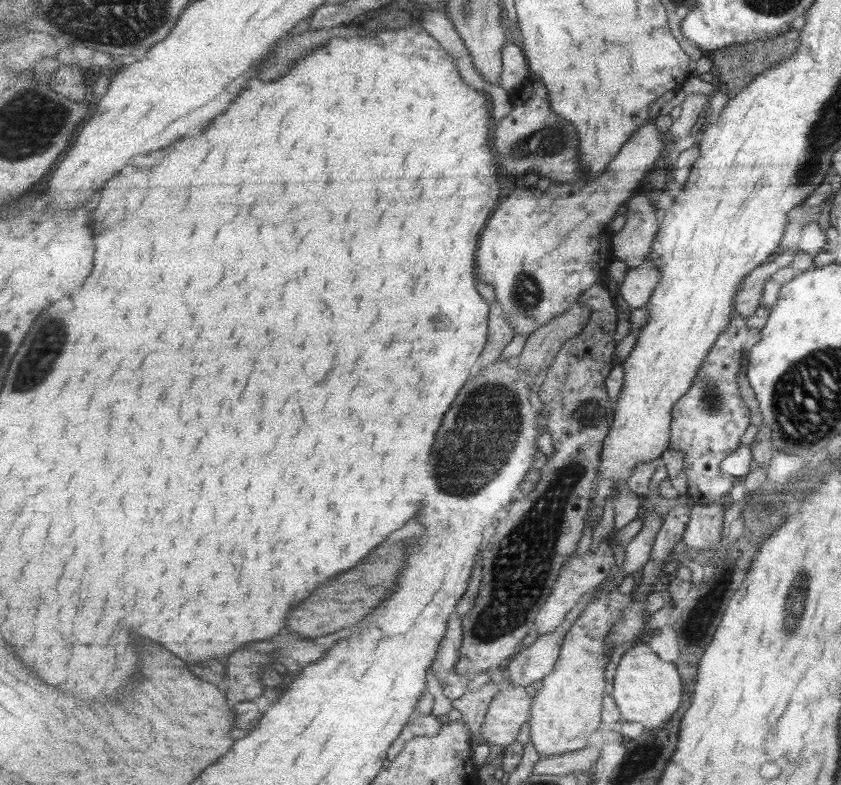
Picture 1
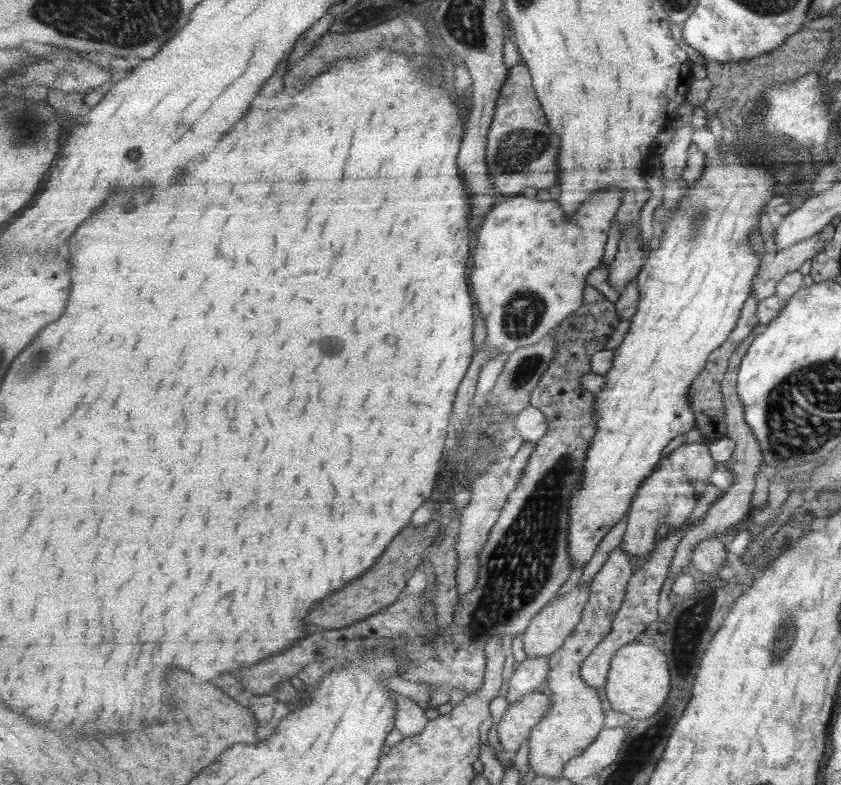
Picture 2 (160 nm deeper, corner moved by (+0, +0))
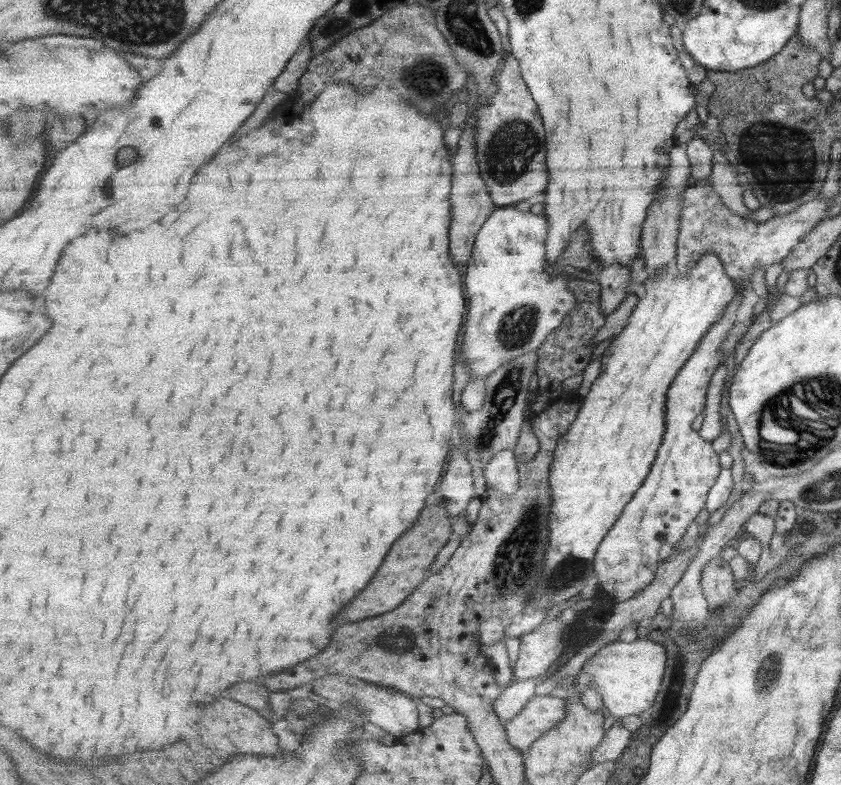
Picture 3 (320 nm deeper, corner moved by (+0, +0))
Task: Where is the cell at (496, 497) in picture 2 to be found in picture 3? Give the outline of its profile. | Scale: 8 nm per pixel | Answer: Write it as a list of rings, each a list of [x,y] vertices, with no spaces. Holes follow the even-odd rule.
[[[514,449],[498,452],[486,466],[484,477],[490,489],[499,491],[499,494],[511,496],[519,490],[520,474],[518,458]]]

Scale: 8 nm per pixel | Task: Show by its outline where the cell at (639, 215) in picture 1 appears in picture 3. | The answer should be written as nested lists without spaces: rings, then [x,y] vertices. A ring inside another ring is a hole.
[[[629,264],[604,267],[600,272],[599,281],[602,285],[601,308],[605,314],[615,312],[628,297],[627,286],[631,280]]]

